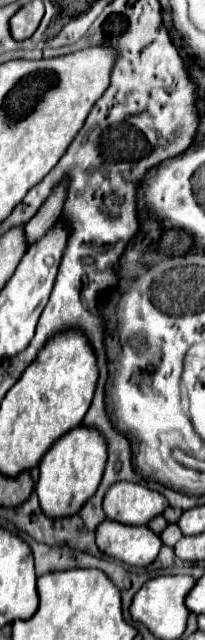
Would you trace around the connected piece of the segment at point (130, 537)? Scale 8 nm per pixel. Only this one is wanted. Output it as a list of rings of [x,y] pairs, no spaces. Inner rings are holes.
[[[103,520],[97,526],[97,546],[103,554],[131,566],[151,564],[163,542],[147,526],[127,526],[117,520]]]

